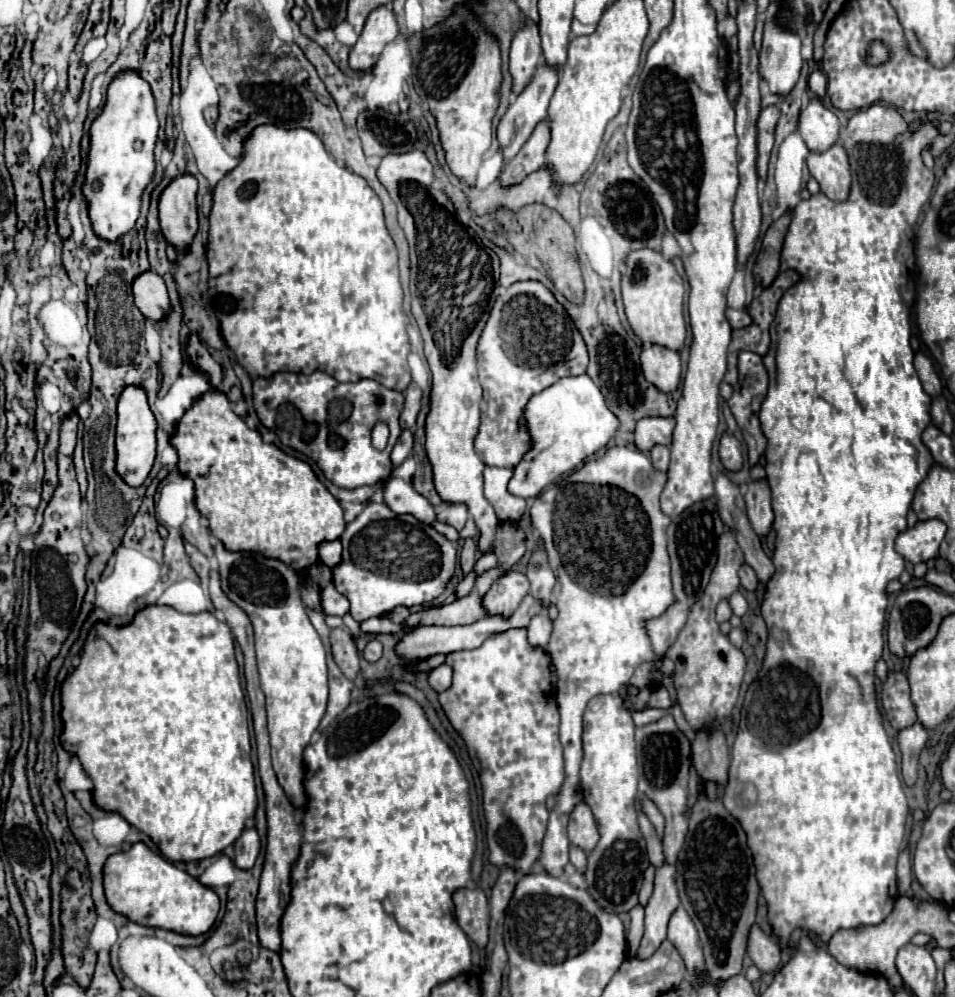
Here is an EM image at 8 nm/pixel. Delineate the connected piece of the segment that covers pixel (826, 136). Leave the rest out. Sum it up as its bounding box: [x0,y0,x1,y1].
[798,98,840,152]

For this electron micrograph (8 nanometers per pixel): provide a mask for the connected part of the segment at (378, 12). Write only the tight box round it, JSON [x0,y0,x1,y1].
[348,6,398,70]

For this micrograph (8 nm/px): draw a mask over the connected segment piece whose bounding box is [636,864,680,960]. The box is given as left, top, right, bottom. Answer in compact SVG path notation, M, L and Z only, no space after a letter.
M664 864L656 870L656 882L654 882L654 894L646 906L646 926L644 926L644 938L640 942L640 948L636 952L636 958L646 960L650 958L656 948L666 938L666 926L668 918L680 906L676 882L674 882L674 866Z

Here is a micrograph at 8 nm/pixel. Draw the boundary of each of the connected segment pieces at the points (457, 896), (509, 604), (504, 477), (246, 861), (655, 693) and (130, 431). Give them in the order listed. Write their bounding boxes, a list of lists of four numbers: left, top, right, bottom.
[[452,888,490,948],[482,572,530,618],[484,466,526,524],[234,828,260,870],[650,686,672,708],[116,386,156,486]]

